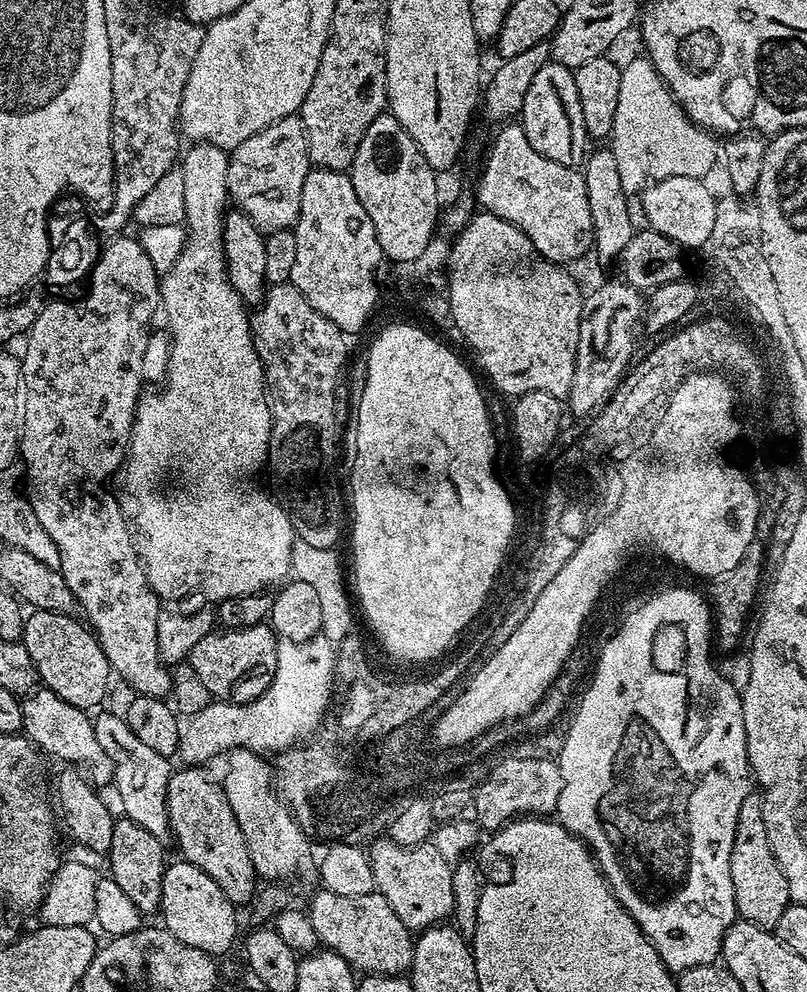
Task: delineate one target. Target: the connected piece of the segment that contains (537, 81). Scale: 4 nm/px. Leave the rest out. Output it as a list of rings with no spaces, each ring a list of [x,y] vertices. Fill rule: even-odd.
[[[555,62],[544,64],[534,75],[526,92],[524,108],[518,116],[530,146],[534,146],[538,154],[554,162],[562,162],[562,166],[567,168],[583,165],[590,148],[590,138],[582,122],[582,106],[578,102],[578,86],[573,69]]]

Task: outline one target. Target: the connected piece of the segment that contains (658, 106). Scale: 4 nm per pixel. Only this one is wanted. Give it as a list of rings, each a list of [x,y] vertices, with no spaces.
[[[641,58],[630,61],[628,65],[625,63],[621,67],[620,77],[622,86],[618,86],[618,111],[614,114],[610,147],[615,161],[618,162],[618,178],[622,180],[622,190],[629,194],[640,194],[654,183],[678,178],[679,175],[704,180],[707,172],[718,164],[717,137],[689,120],[679,102],[672,97],[671,90],[662,82],[651,60]]]

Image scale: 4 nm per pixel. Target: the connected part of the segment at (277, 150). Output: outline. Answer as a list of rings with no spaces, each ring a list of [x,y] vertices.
[[[299,115],[287,116],[246,138],[236,148],[231,149],[228,158],[228,195],[231,203],[239,211],[254,222],[260,231],[267,234],[283,228],[295,229],[296,219],[300,216],[302,202],[302,182],[306,182],[306,174],[310,170],[308,151],[306,150],[306,134]]]

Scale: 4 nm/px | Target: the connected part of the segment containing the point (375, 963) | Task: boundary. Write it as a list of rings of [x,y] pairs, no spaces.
[[[316,890],[306,906],[308,920],[313,924],[319,943],[327,951],[337,952],[360,974],[404,976],[414,958],[413,933],[394,914],[390,902],[380,892],[361,895],[334,894]]]

